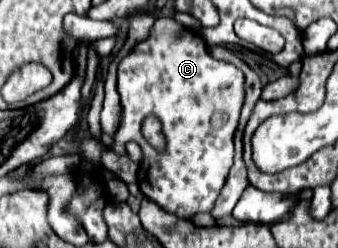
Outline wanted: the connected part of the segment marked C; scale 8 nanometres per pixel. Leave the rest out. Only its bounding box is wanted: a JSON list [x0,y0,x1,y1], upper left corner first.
[112,17,244,219]

